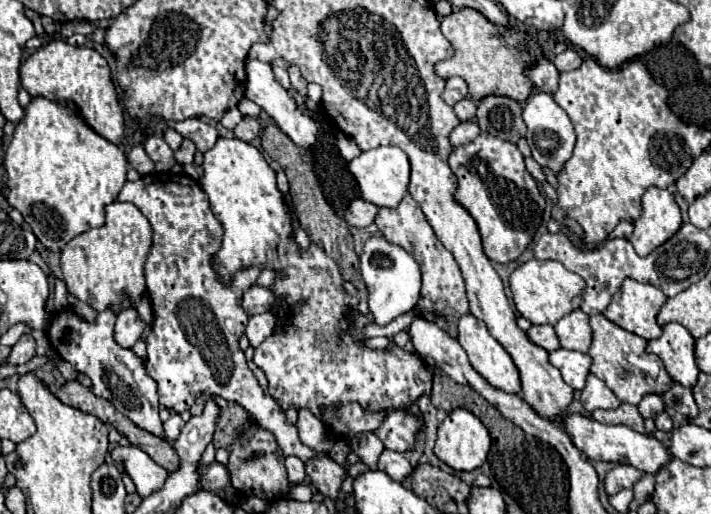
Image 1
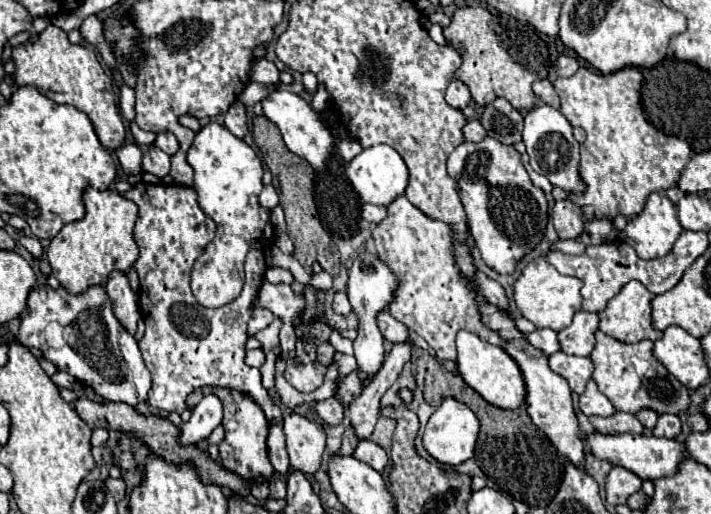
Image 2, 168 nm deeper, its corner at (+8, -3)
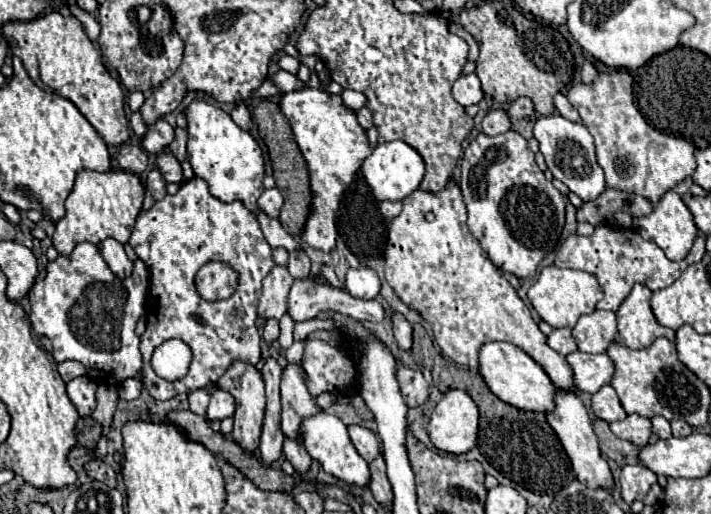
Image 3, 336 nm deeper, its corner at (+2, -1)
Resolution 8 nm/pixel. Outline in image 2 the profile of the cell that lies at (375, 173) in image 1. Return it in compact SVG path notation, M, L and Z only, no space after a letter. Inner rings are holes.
M373 145L369 149L363 149L353 161L349 161L345 169L351 185L359 193L361 201L371 203L371 205L383 205L387 207L391 201L395 201L399 195L403 195L407 187L407 165L401 159L401 155L389 147L389 145Z

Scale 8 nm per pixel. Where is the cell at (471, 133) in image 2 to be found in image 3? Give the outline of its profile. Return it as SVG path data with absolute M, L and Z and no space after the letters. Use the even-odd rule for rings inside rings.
M503 109L489 111L481 125L483 125L483 133L487 133L487 135L499 135L499 133L507 133L511 129L511 121Z

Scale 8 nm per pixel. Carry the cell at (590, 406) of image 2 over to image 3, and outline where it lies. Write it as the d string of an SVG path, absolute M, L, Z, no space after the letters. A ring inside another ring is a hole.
M605 385L601 387L595 395L593 395L593 413L599 417L599 419L605 419L605 421L619 421L619 419L625 419L627 413L623 411L621 407L621 401L615 393L615 389L611 385Z

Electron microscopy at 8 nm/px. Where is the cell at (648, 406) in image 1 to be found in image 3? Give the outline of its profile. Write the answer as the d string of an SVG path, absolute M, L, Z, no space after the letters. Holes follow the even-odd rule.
M653 417L653 433L659 437L659 439L669 439L671 437L671 427L669 427L669 421L665 417Z

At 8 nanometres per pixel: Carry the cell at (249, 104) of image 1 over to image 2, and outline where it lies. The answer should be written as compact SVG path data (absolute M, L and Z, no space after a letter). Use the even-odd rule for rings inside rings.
M249 83L249 85L245 87L245 91L239 95L239 101L241 101L245 107L251 107L251 105L255 105L257 101L261 101L265 95L267 95L267 87L263 87L263 85L259 85L259 83Z

